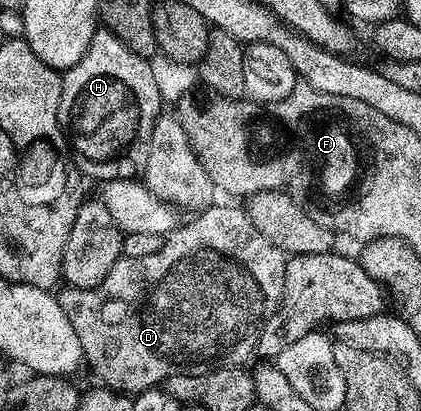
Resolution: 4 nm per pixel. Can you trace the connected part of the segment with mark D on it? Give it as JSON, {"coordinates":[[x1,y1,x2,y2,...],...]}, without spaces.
{"coordinates":[[209,206,193,218,189,224,181,223,172,229,164,237,164,244,157,252,142,254,142,258,121,255,114,262,102,282,98,282,93,288,69,288,61,287,58,292,60,306,65,317,73,328,73,333,78,336,83,352,83,363,101,380,103,387,115,390,121,394,139,394,148,388,157,387,161,382,167,381,168,377,175,372,206,372,214,368,231,368,243,365,244,359,250,357,256,350,256,339,266,322,276,313,280,307,280,301,284,299,284,261,286,253,274,242,262,238,258,230,250,222,247,211,238,208,216,208]]}

